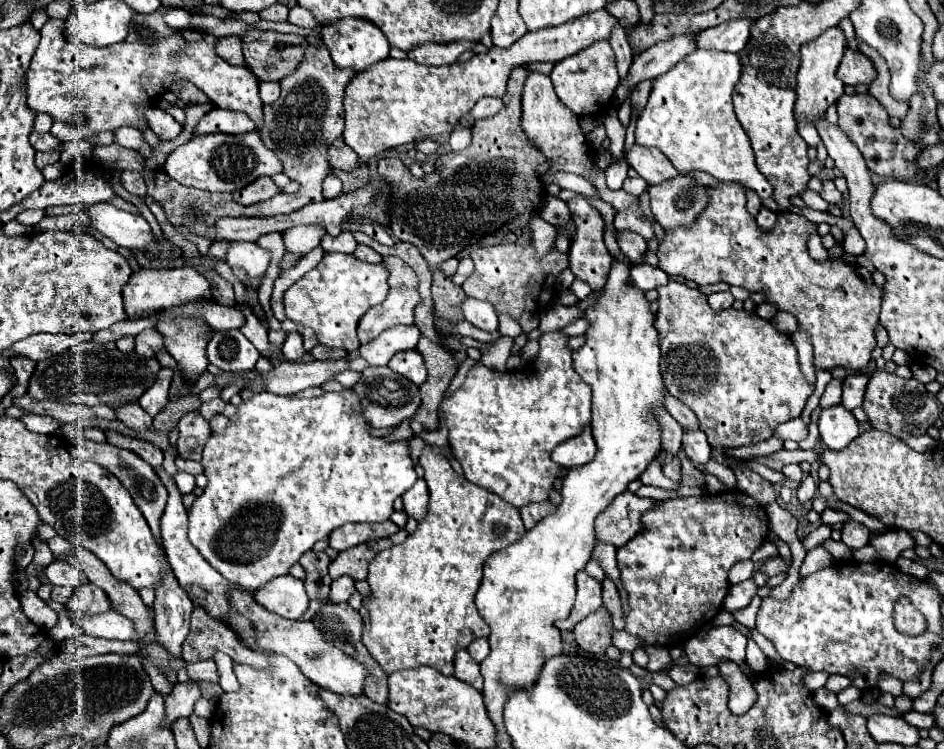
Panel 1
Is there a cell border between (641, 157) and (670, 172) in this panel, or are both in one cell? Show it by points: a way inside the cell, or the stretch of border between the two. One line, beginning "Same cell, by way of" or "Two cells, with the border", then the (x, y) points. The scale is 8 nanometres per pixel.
Same cell, by way of (656, 164)

